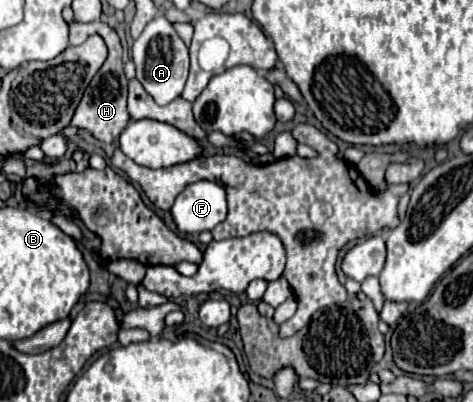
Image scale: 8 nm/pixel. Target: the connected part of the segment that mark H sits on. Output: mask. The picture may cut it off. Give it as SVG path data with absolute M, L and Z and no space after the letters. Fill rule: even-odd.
M103 21L69 25L69 41L71 41L71 45L81 45L89 35L103 37L103 41L107 45L107 61L101 65L101 69L95 73L95 77L89 83L89 87L85 89L85 95L83 95L75 115L73 115L71 125L91 131L103 143L111 143L111 141L115 141L121 135L121 131L129 123L129 113L127 113L127 77L125 77L123 59L121 59L123 47L119 43L119 35L115 33L115 29L111 25L107 25L107 23L103 23Z

